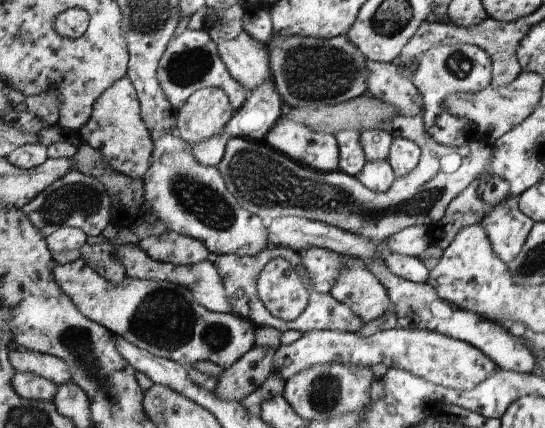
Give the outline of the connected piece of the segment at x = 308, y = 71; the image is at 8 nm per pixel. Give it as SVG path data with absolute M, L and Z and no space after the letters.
M274 34L278 40L272 46L271 78L276 78L276 90L282 96L285 108L307 108L311 112L341 104L368 94L368 62L366 56L348 36L334 40L318 40L301 35Z

